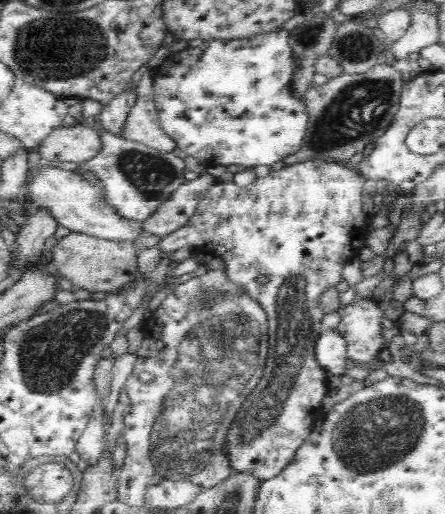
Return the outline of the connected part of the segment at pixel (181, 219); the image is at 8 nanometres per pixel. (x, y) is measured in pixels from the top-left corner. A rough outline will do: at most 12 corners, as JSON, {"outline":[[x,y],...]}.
{"outline":[[209,173],[184,185],[146,220],[143,233],[163,237],[185,223],[200,195],[219,181]]}

